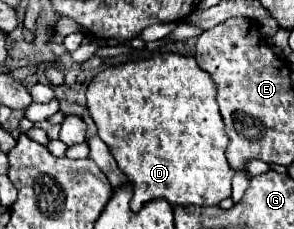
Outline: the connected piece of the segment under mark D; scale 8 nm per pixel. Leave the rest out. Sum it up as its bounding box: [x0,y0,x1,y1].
[87,53,233,211]

